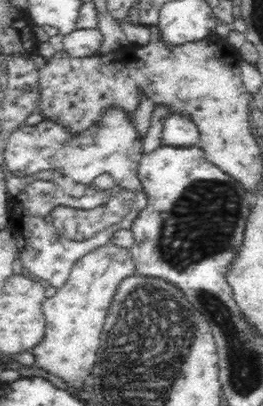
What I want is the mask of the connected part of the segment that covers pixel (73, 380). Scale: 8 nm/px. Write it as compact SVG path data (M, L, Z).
M110 243L96 248L83 256L71 270L69 278L64 286L57 290L52 298L46 298L43 304L43 314L46 318L45 334L41 342L32 348L32 353L36 356L34 366L45 372L55 375L64 380L69 386L77 386L83 382L83 378L89 375L95 358L97 349L101 344L101 337L105 319L113 302L113 296L117 294L119 283L129 275L136 273L135 264L131 252L128 248L117 247Z

